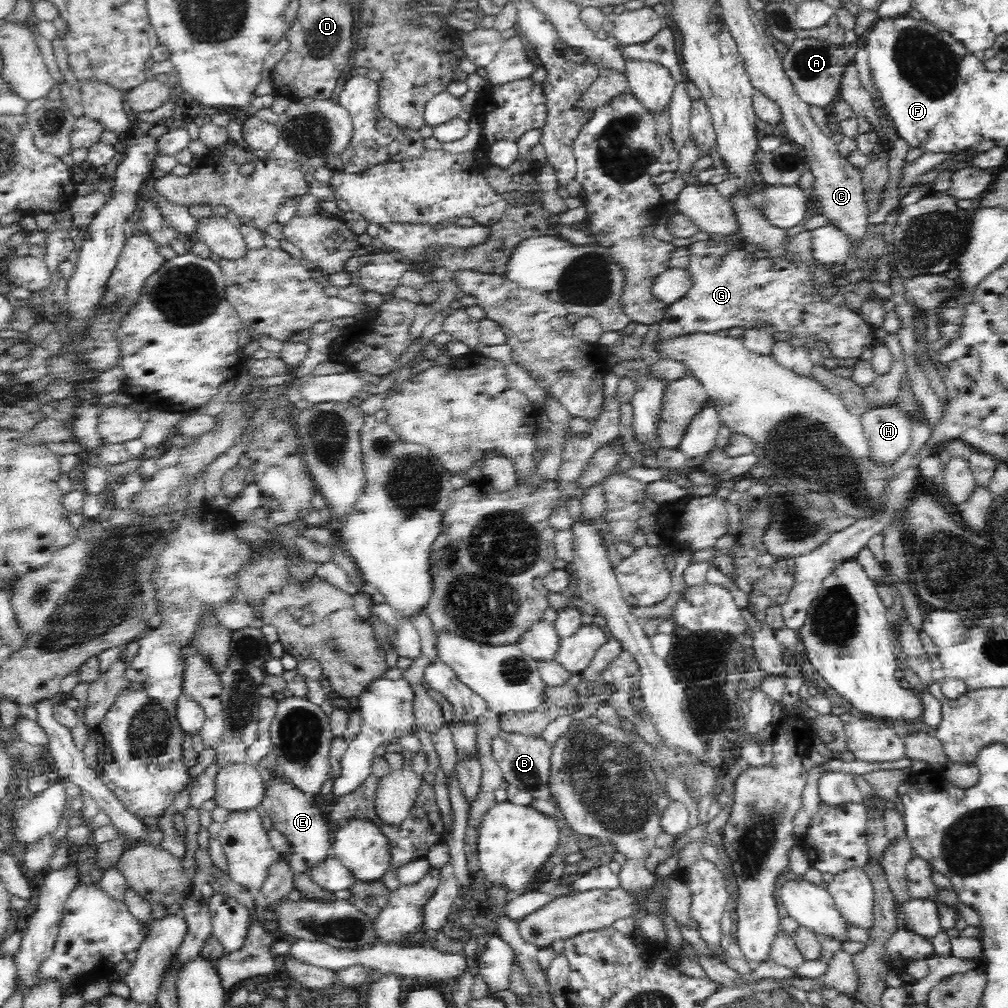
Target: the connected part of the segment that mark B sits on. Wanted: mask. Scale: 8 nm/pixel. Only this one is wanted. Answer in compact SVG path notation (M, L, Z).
M500 731L492 740L492 757L498 764L507 785L513 785L530 794L533 799L554 800L550 791L552 774L552 748L543 738L526 737L516 733Z

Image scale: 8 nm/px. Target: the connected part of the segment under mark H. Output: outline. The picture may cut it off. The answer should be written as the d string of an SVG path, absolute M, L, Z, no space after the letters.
M896 406L878 407L861 418L868 439L869 462L890 467L910 446L911 419Z

